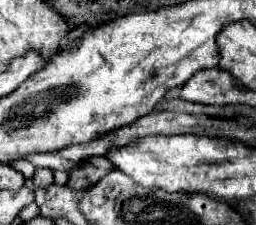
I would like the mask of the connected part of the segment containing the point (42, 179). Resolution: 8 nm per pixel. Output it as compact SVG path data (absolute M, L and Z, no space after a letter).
M37 168L35 176L33 176L33 182L41 188L47 188L47 186L53 184L53 172L49 168Z

